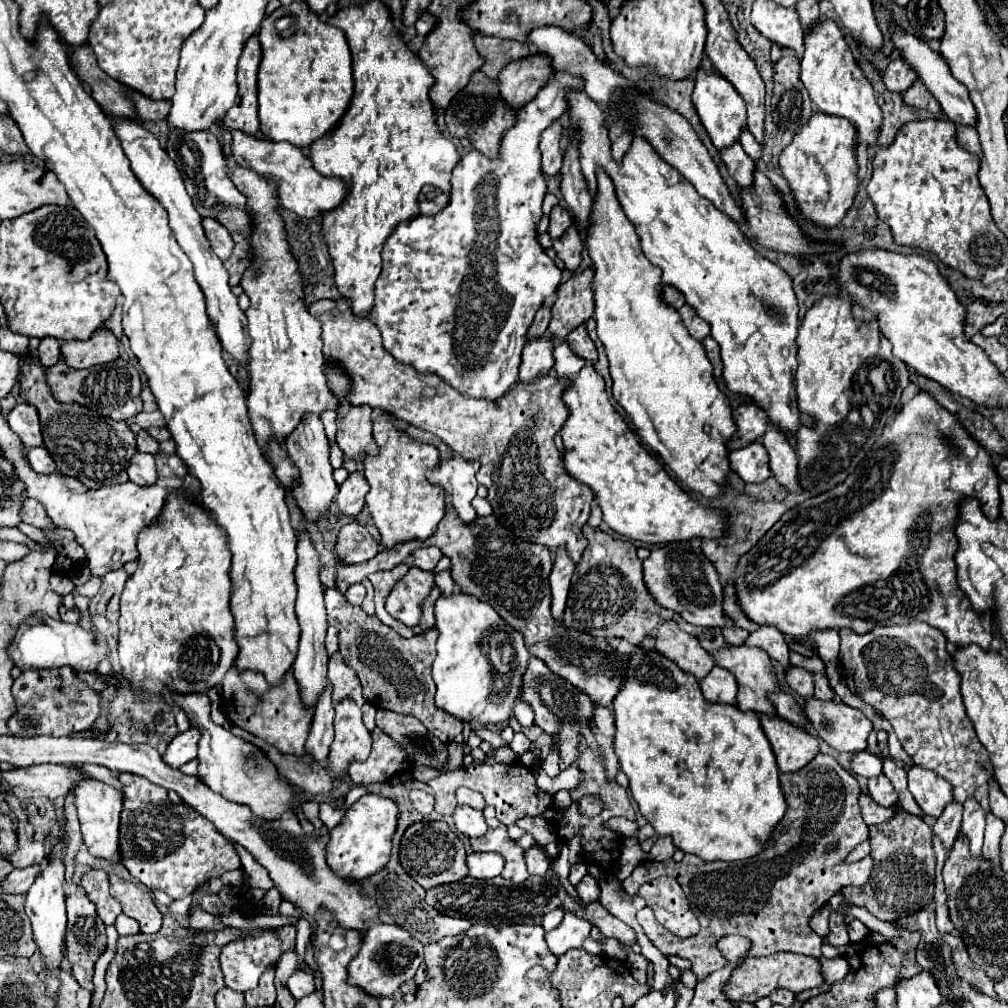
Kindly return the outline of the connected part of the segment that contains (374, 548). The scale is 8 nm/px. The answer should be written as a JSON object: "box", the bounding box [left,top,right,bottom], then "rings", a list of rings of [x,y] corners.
{"box":[334,521,380,565],"rings":[[[356,521],[342,525],[336,545],[334,545],[334,557],[340,563],[354,565],[360,561],[368,561],[376,557],[380,551],[378,541],[368,533],[368,529]]]}

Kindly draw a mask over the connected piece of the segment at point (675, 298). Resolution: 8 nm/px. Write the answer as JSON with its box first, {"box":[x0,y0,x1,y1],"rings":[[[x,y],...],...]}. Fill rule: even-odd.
{"box":[662,285,686,309],"rings":[[[662,285],[662,293],[668,305],[672,305],[674,309],[680,309],[686,303],[686,297],[682,297],[680,291],[676,291],[672,285]]]}

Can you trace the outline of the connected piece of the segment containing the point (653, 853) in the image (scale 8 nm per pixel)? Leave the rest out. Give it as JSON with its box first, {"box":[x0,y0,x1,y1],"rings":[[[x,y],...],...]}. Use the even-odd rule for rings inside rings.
{"box":[648,837,676,861],"rings":[[[658,837],[658,841],[654,843],[654,847],[650,849],[648,853],[648,859],[650,861],[666,861],[672,857],[672,853],[676,851],[674,843],[672,843],[672,837]]]}

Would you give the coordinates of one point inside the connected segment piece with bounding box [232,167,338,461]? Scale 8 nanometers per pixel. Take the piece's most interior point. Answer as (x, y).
(287, 382)

